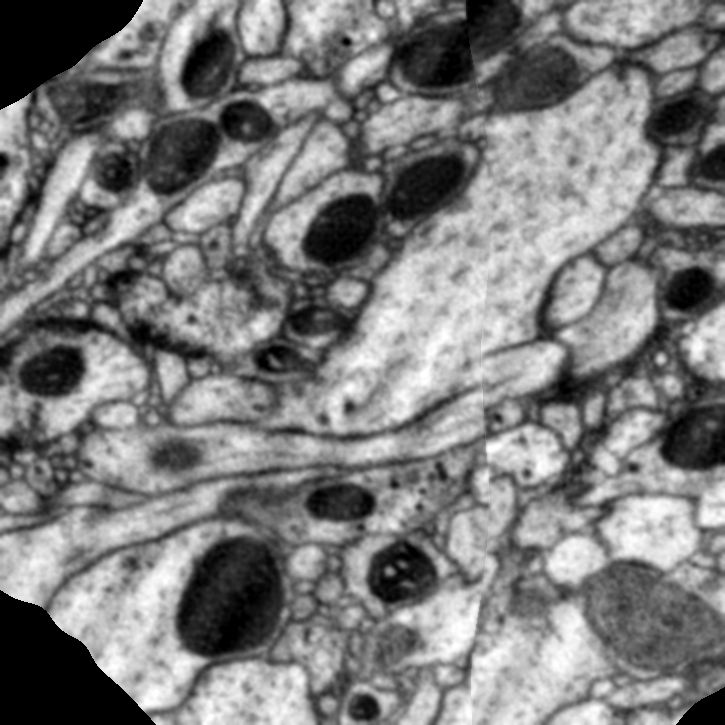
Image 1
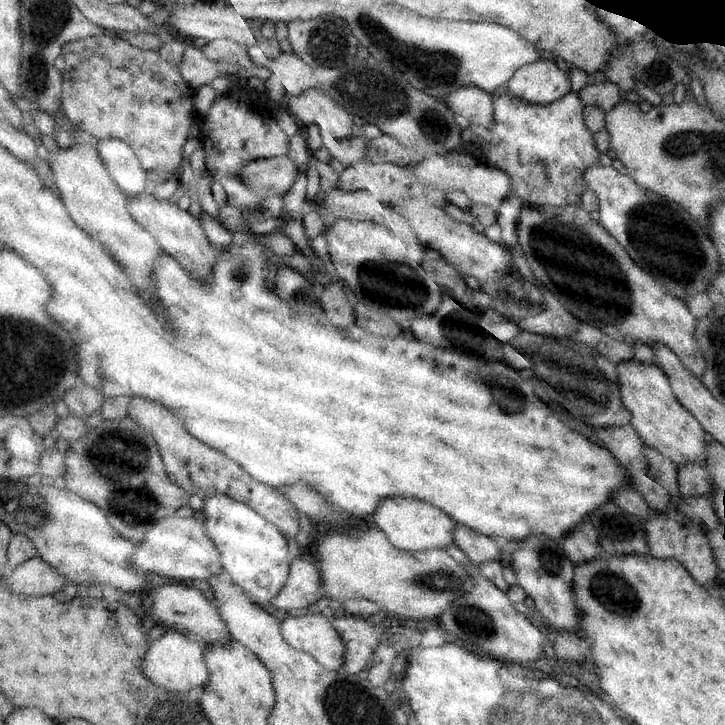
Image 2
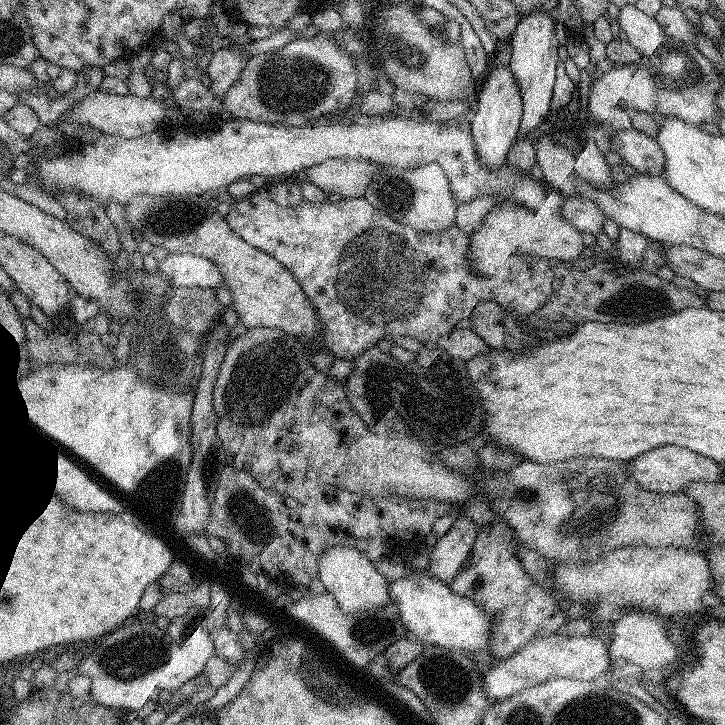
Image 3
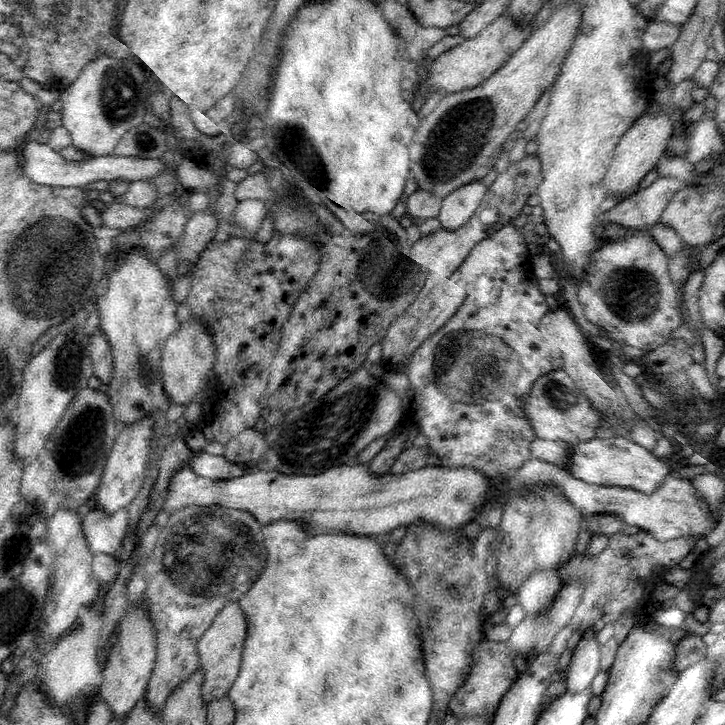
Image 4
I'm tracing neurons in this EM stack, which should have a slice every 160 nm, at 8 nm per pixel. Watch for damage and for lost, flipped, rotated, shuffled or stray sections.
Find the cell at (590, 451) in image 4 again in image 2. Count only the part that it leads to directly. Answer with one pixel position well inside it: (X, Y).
(542, 81)

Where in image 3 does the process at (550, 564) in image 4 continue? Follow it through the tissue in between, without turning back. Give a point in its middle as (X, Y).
(508, 243)

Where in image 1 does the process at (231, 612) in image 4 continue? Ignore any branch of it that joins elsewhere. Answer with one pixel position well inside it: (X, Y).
(577, 287)

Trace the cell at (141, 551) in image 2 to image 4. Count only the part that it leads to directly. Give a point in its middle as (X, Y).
(186, 364)

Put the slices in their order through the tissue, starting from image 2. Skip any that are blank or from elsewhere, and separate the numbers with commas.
2, 1, 3, 4

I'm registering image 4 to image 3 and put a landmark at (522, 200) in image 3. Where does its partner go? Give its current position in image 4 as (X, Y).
(575, 507)

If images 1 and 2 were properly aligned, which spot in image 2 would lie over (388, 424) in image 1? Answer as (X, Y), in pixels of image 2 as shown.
(253, 423)

